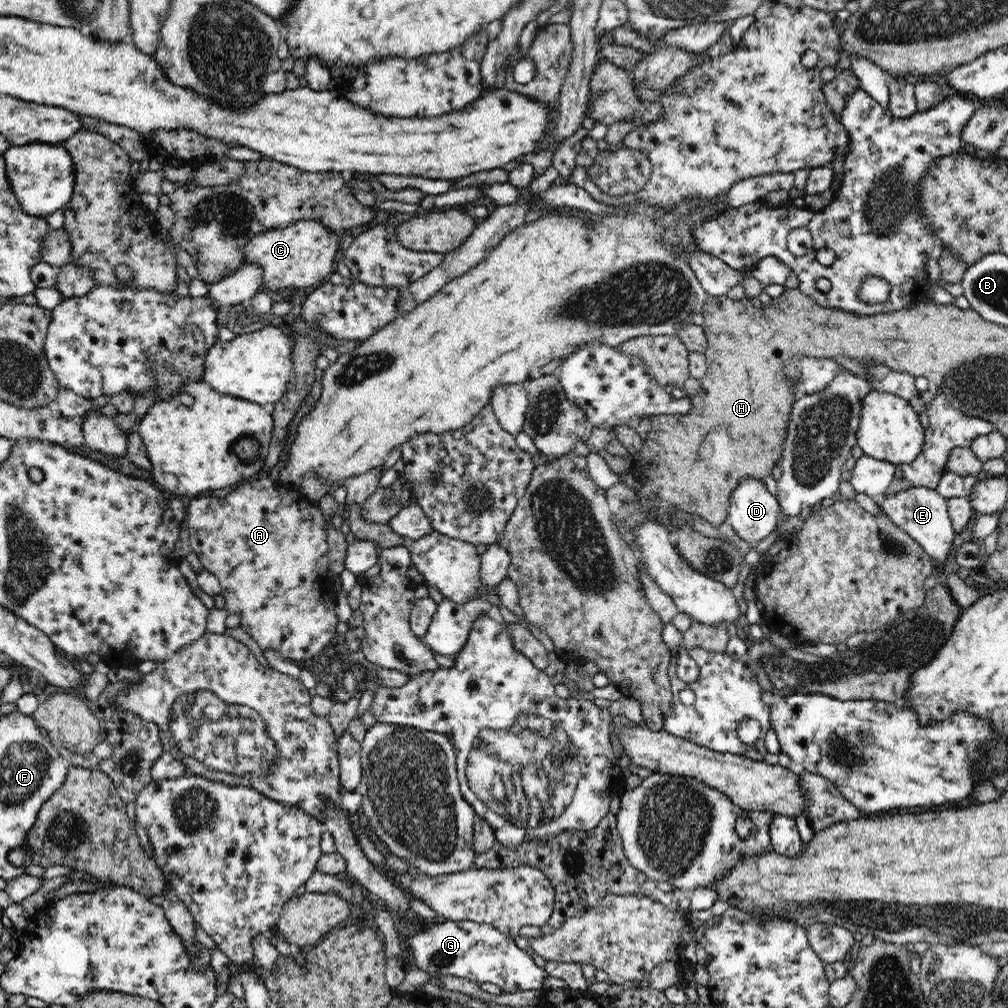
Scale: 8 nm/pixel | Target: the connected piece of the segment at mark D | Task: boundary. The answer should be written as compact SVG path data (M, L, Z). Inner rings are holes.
M746 479L734 492L732 492L729 502L726 522L732 526L736 536L756 546L767 536L770 536L776 529L776 523L780 517L780 505L766 489L764 483Z

